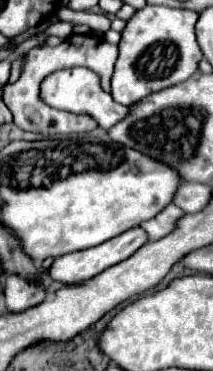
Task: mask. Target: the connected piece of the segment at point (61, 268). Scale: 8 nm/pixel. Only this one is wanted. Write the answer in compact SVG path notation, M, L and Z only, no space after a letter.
M140 227L128 229L120 233L118 237L112 237L104 241L102 245L84 249L84 251L74 251L68 253L60 259L54 259L52 267L48 269L50 279L60 281L64 285L76 285L84 283L104 269L128 259L136 249L140 249L148 237Z

